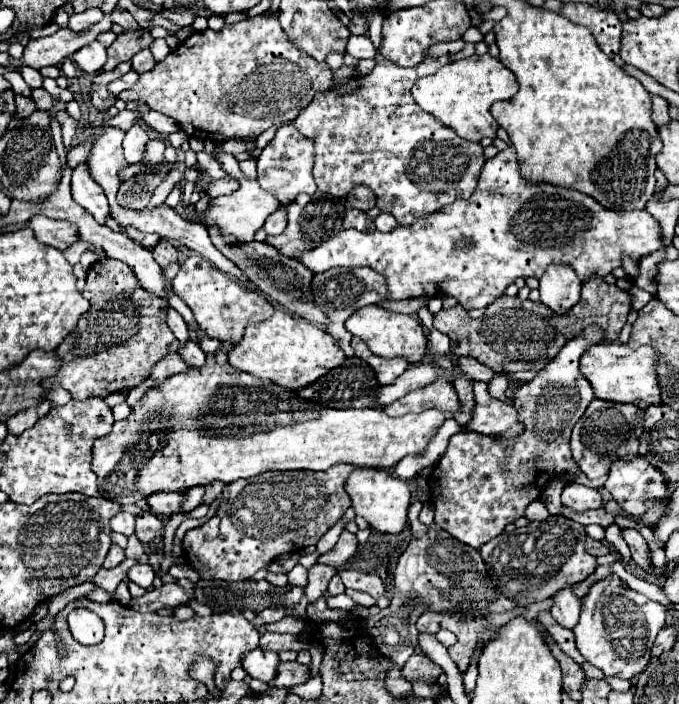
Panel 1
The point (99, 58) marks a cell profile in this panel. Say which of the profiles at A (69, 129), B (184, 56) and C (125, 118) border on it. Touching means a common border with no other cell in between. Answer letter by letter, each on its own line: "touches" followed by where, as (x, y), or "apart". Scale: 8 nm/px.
A: apart
B: apart
C: apart

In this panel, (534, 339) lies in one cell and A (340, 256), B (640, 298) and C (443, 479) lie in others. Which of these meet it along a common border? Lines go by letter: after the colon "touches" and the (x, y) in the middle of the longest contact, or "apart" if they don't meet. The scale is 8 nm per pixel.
A: touches (592, 275)
B: touches (631, 299)
C: touches (574, 337)

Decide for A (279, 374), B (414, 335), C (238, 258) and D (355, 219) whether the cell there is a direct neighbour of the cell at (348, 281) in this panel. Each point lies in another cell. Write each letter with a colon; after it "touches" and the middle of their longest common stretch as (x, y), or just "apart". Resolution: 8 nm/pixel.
A: touches (337, 339)
B: touches (354, 313)
C: touches (315, 304)
D: apart

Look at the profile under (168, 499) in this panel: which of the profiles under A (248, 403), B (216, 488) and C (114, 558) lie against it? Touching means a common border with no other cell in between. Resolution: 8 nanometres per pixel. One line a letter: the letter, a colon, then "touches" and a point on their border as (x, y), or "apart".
A: touches (164, 490)
B: apart
C: apart

